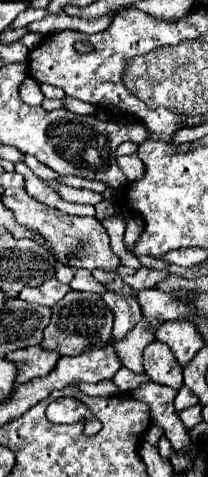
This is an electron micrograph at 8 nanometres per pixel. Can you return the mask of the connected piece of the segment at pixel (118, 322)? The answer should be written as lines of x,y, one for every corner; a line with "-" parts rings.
105,293
105,303
111,307
113,315
115,315
115,327
113,327
113,337
115,341
119,341
121,337
127,335
127,331
131,331
135,327
135,323
141,321
141,307
137,303
135,297
125,297
125,295
117,295
117,293

